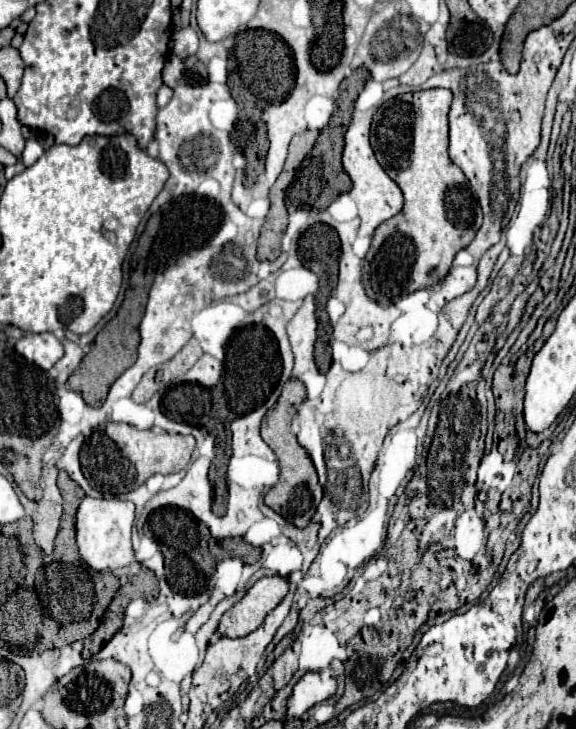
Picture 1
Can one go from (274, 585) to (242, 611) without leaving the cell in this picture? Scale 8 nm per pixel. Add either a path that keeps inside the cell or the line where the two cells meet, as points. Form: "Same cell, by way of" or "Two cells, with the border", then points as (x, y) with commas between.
Same cell, by way of (259, 602)

